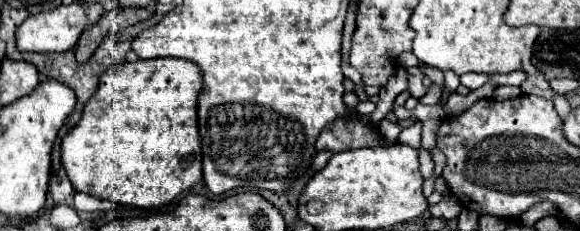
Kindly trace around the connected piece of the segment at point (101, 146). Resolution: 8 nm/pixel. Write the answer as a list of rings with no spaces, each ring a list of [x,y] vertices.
[[[160,57],[136,63],[120,63],[108,69],[98,91],[88,99],[76,127],[62,139],[62,167],[76,191],[110,199],[120,205],[164,207],[180,193],[202,181],[202,147],[198,133],[198,95],[202,71],[196,63],[174,57]]]

